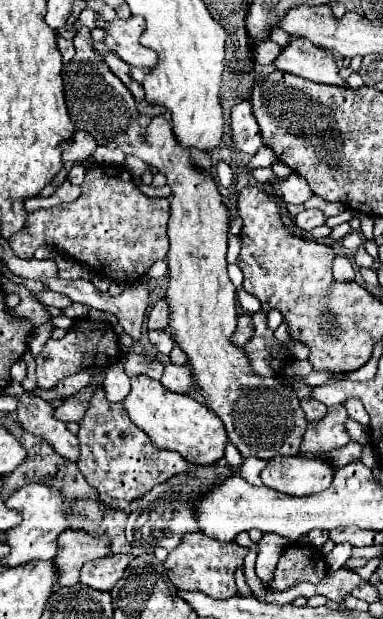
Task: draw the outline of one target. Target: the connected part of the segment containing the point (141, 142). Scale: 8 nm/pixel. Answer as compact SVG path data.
M82 23L76 25L78 33L74 37L76 57L64 63L62 79L64 79L64 97L70 119L74 121L76 129L90 133L98 145L108 149L120 149L126 155L134 155L148 165L156 167L168 179L172 189L172 205L170 205L170 221L168 221L168 267L170 267L170 283L168 283L168 303L170 303L170 327L174 333L176 343L182 351L190 357L190 367L194 371L194 381L202 395L206 397L208 409L212 409L224 423L228 439L242 457L260 457L272 459L276 455L298 455L298 447L302 441L302 433L306 429L306 415L300 407L300 399L292 385L282 377L260 377L256 375L242 349L234 347L228 339L236 329L236 289L226 273L226 247L228 247L228 229L230 229L230 215L222 203L222 195L216 189L214 179L200 167L190 161L190 151L178 145L178 139L172 133L172 125L162 117L156 115L150 119L148 127L140 127L140 111L134 97L122 81L108 69L100 51L94 47L90 37L90 29Z

